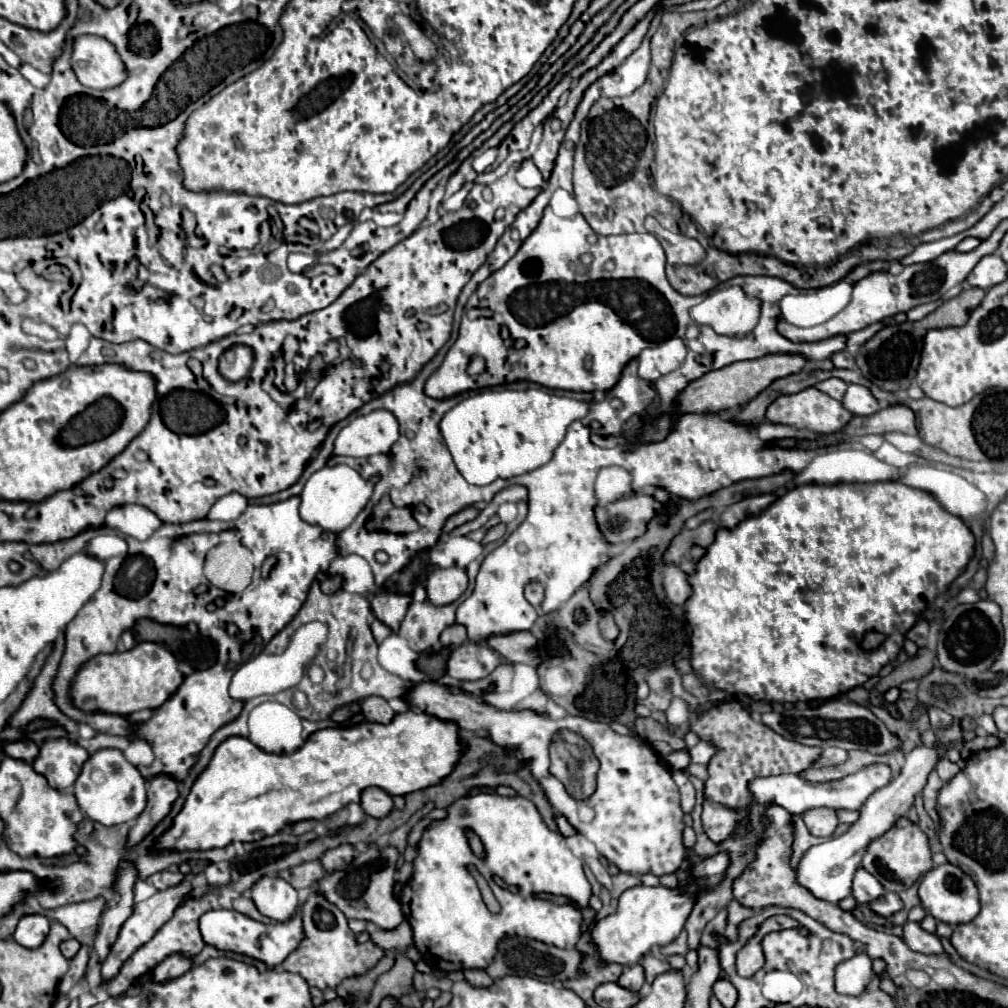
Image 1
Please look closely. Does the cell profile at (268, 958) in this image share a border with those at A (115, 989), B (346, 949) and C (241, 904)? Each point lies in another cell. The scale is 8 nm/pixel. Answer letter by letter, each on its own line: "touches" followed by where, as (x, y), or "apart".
A: touches (199, 925)
B: touches (301, 941)
C: touches (251, 917)

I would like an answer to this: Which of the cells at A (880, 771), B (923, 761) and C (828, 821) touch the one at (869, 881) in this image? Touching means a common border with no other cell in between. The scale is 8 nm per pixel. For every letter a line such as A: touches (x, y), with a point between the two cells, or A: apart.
A: apart
B: touches (852, 880)
C: apart

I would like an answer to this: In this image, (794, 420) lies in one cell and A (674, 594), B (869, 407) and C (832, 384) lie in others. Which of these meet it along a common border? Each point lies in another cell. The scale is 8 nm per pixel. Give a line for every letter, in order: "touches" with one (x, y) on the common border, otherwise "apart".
A: apart
B: touches (845, 409)
C: touches (827, 394)

